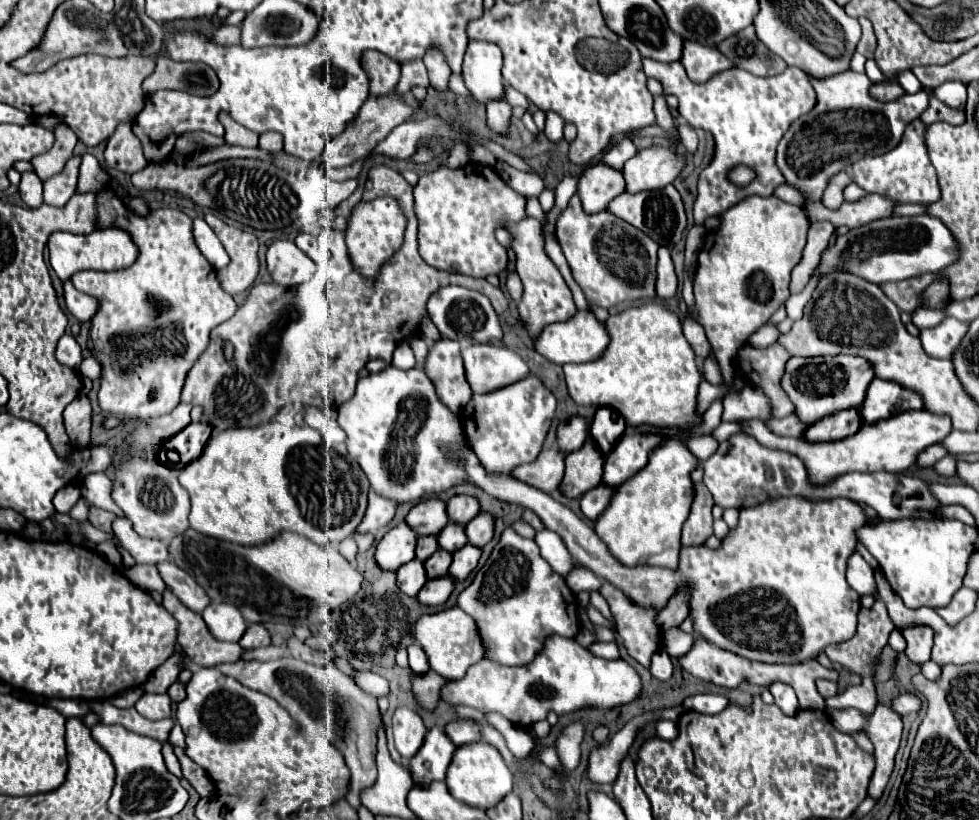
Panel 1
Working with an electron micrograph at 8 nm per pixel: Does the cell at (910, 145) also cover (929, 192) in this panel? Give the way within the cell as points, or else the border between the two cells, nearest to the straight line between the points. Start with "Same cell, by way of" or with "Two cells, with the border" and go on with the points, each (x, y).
Same cell, by way of (914, 182), (926, 186)

